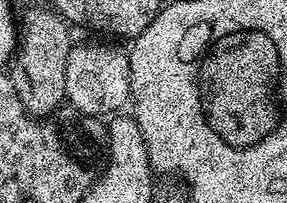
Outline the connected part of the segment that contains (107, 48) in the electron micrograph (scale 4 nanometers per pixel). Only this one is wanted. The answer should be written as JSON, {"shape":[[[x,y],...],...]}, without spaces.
{"shape":[[[83,43],[81,45],[74,44],[68,53],[67,59],[67,72],[66,72],[66,90],[65,90],[66,102],[70,105],[72,110],[77,110],[81,115],[95,116],[97,118],[111,117],[118,114],[124,106],[128,106],[130,99],[132,98],[132,91],[130,89],[130,61],[128,52],[122,47],[119,48],[109,43]]]}

